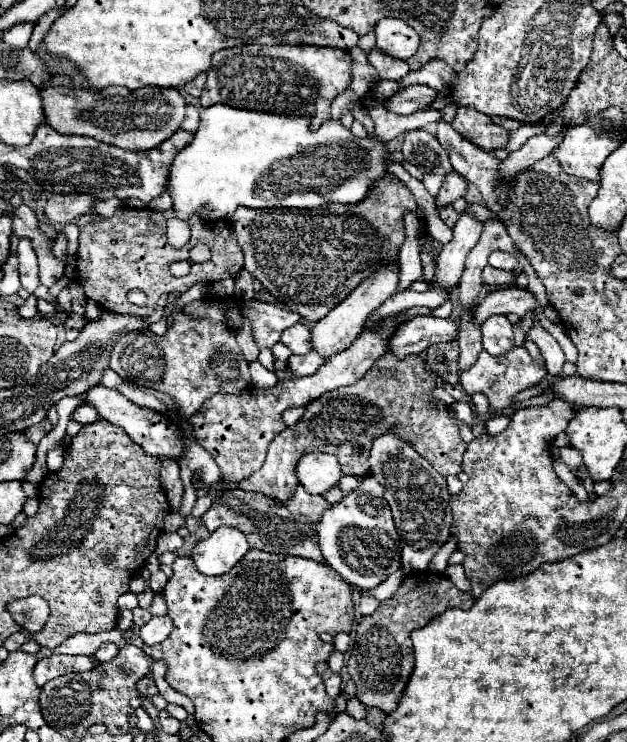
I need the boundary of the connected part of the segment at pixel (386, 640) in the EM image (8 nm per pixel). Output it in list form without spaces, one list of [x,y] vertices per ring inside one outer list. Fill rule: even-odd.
[[[418,573],[412,575],[412,579],[404,579],[390,599],[382,601],[372,615],[364,615],[356,625],[354,645],[346,663],[350,679],[356,683],[356,697],[368,707],[378,707],[384,713],[392,713],[398,707],[414,669],[410,633],[428,625],[434,617],[448,609],[456,607],[468,611],[472,605],[472,595],[456,589],[444,575]]]

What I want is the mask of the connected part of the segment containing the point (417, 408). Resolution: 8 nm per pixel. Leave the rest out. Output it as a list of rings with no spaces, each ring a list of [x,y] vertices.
[[[384,353],[372,365],[372,369],[366,373],[366,377],[360,379],[356,385],[340,387],[340,389],[324,393],[324,397],[318,397],[316,401],[312,401],[312,405],[306,407],[306,413],[304,413],[302,421],[296,427],[284,429],[270,443],[270,449],[268,449],[268,455],[266,455],[266,461],[264,461],[262,469],[252,473],[248,479],[240,481],[238,487],[245,491],[262,493],[262,495],[266,495],[266,497],[270,497],[278,503],[290,501],[294,497],[294,491],[296,491],[296,485],[298,485],[298,481],[296,481],[296,461],[298,461],[298,457],[302,457],[308,451],[332,453],[332,455],[338,457],[344,475],[366,477],[366,475],[370,475],[368,457],[370,457],[372,441],[376,437],[384,435],[384,433],[394,433],[394,435],[402,437],[404,441],[408,441],[416,449],[416,453],[420,453],[440,475],[444,475],[444,477],[458,475],[462,471],[462,457],[464,457],[468,445],[460,437],[458,419],[452,415],[450,407],[432,397],[432,389],[436,385],[438,385],[436,375],[432,371],[426,371],[426,365],[418,355],[408,355],[406,359],[398,359],[394,353]]]

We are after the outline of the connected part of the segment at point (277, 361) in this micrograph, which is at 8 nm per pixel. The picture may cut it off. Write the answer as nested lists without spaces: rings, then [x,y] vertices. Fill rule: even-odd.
[[[276,343],[274,347],[272,347],[272,353],[274,353],[274,367],[276,369],[286,369],[286,361],[288,361],[288,357],[290,357],[290,353],[288,353],[288,349],[284,347],[284,345],[280,345],[280,343]]]

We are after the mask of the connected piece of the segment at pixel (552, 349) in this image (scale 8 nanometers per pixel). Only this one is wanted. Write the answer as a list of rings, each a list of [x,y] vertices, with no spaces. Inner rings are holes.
[[[536,321],[534,327],[528,331],[526,337],[530,337],[530,339],[540,347],[540,353],[542,353],[542,357],[544,357],[544,361],[546,361],[548,373],[550,373],[550,375],[558,375],[558,373],[562,371],[562,365],[565,364],[566,359],[564,353],[562,353],[562,349],[560,349],[560,345],[556,343],[556,339],[554,339],[552,335],[548,335],[548,333],[540,327],[538,321]]]

